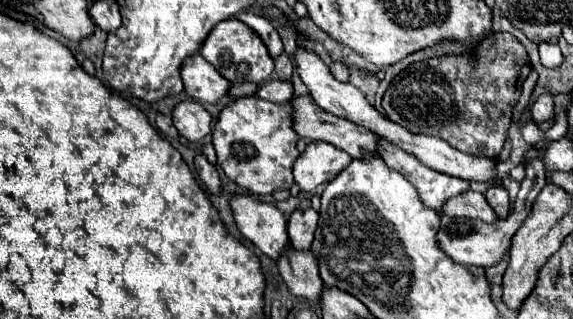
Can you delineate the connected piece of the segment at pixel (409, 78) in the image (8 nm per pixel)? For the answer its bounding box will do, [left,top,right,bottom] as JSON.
[382,35,530,159]

